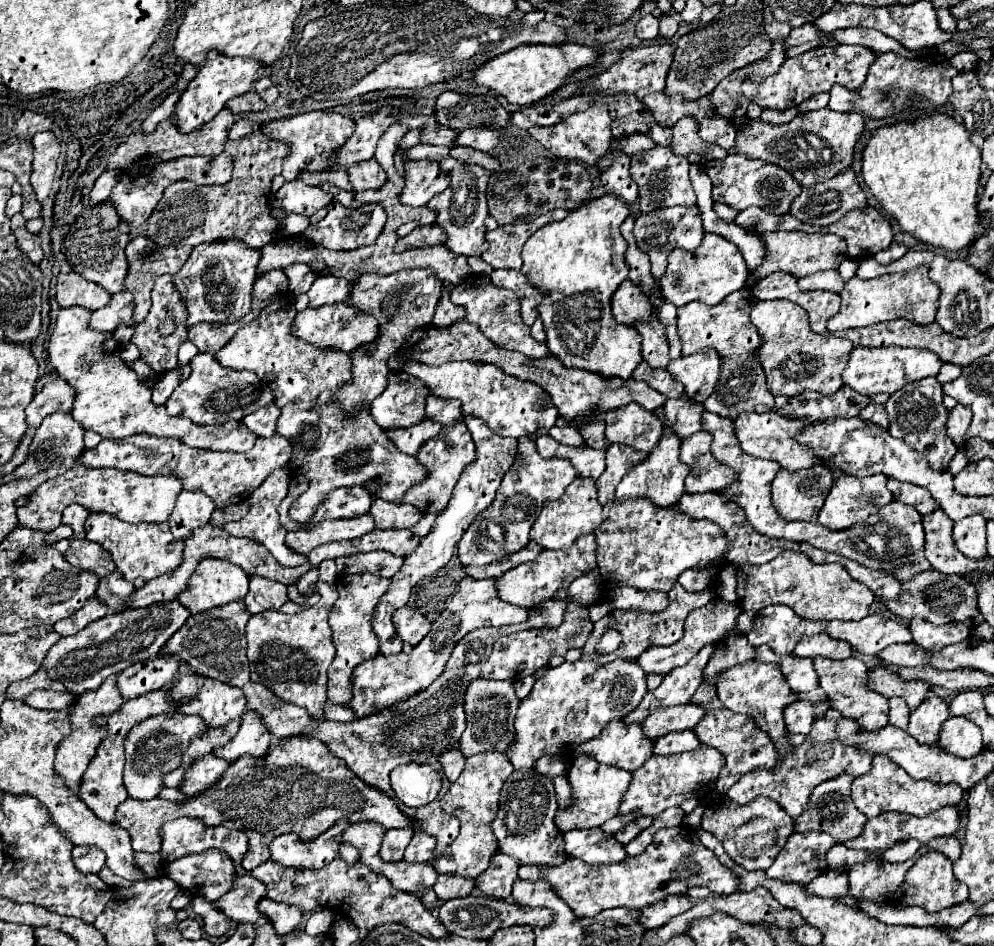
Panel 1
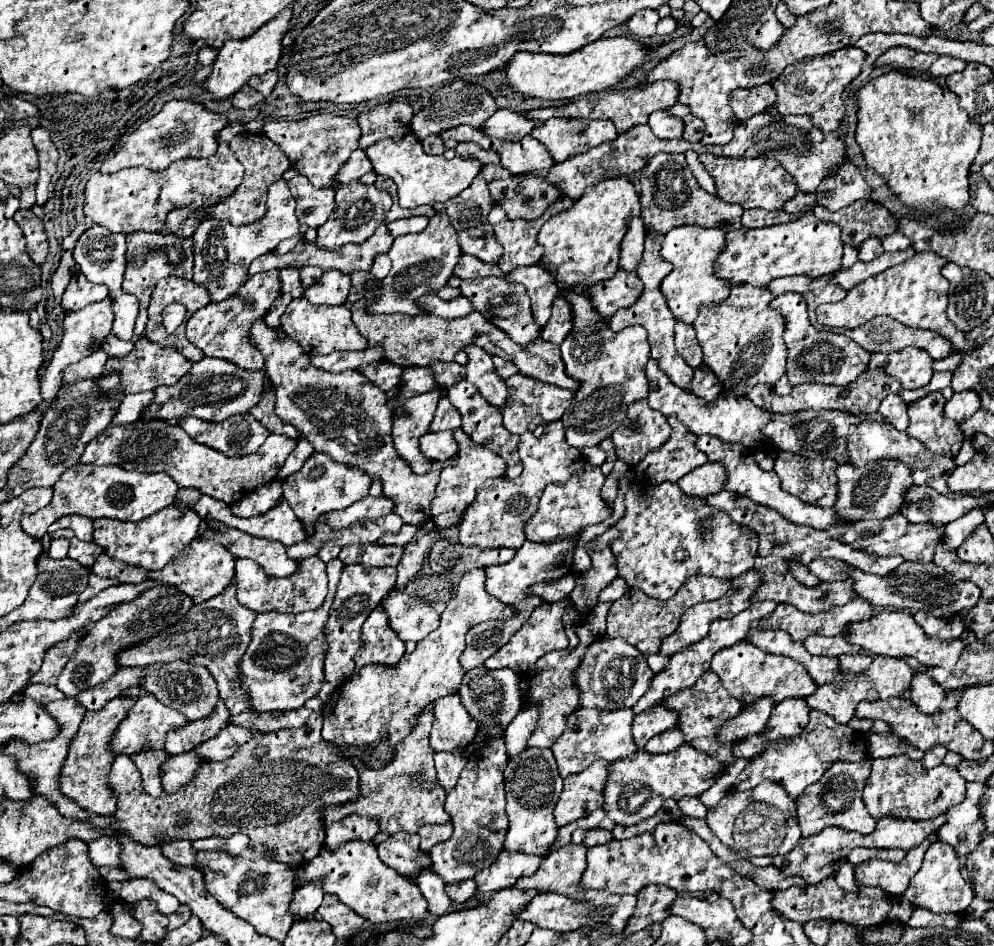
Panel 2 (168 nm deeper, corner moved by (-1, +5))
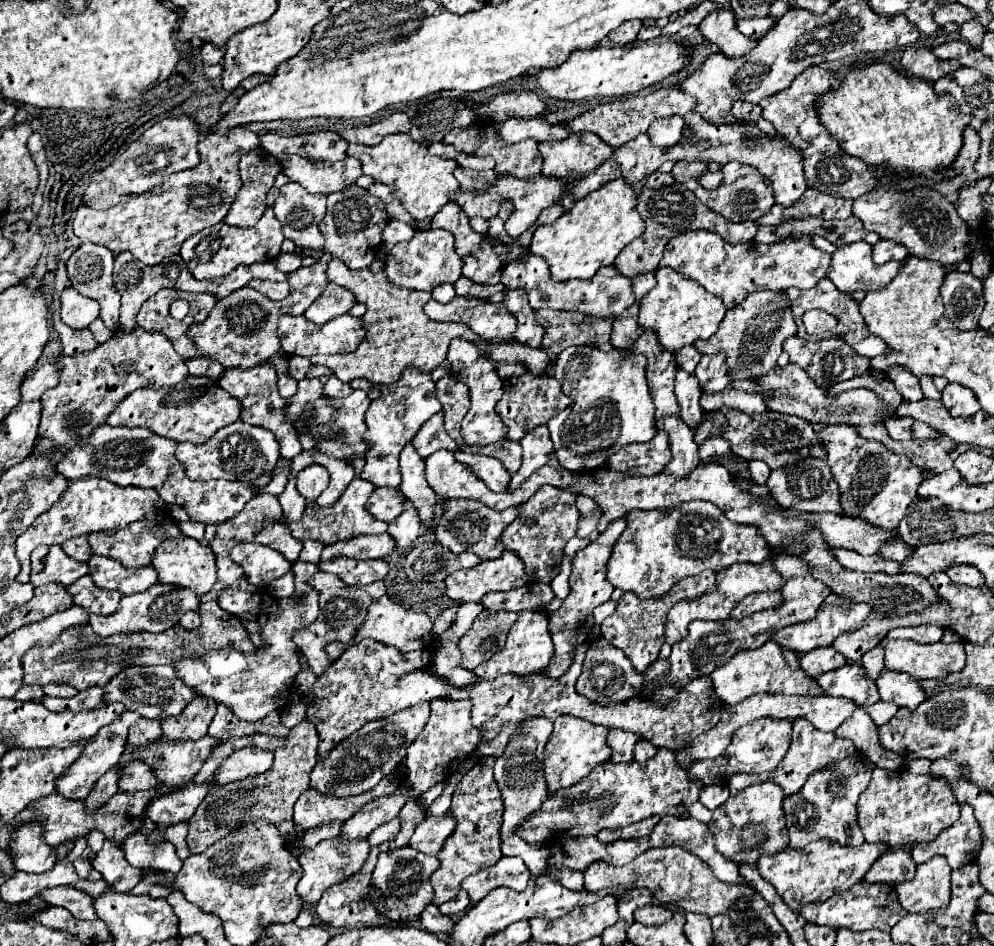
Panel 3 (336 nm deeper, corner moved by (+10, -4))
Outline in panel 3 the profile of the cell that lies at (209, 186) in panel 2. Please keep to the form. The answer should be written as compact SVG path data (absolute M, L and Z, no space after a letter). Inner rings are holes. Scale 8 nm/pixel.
M232 128L232 132L228 132L228 136L208 134L200 142L200 164L192 170L174 172L174 174L166 176L164 184L156 186L152 192L144 192L140 196L122 196L122 200L116 206L106 208L106 210L88 208L88 204L80 202L80 206L76 208L74 222L72 222L74 224L74 234L82 242L94 242L94 244L106 246L114 254L120 254L120 252L128 250L148 266L160 264L166 256L178 254L180 246L186 238L190 238L192 234L200 232L204 228L210 228L210 226L222 222L222 218L226 216L232 200L236 198L236 192L242 186L240 174L238 174L238 160L246 152L246 148L258 148L258 146L260 146L258 134L250 132L248 128Z

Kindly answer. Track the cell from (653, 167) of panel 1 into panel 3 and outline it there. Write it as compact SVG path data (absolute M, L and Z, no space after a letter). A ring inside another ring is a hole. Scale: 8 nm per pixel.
M660 170L652 172L652 176L648 176L646 184L642 186L642 192L638 194L638 206L636 206L638 214L642 216L646 230L642 236L638 236L636 240L632 240L616 258L614 266L618 268L618 272L622 272L624 276L632 278L636 274L642 272L652 272L656 270L656 266L662 260L662 252L666 242L682 232L690 232L690 230L708 230L714 234L720 234L728 244L742 244L742 242L750 242L756 234L756 224L732 224L730 220L724 220L724 216L720 216L718 212L712 212L712 208L700 204L700 200L696 200L696 196L692 192L688 192L682 184L676 184L676 180L672 180L672 174L664 174Z

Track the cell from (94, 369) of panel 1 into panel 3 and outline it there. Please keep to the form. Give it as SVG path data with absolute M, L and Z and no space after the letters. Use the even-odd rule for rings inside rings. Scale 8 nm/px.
M242 420L228 424L220 428L212 436L212 440L204 444L181 442L177 444L175 456L186 468L186 474L192 480L212 480L212 478L224 478L224 480L254 480L262 472L272 472L276 466L276 460L280 458L276 436L270 430L246 424Z

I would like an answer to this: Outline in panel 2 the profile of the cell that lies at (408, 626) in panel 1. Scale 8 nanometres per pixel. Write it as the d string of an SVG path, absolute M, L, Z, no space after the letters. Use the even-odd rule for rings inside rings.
M389 591L383 599L383 611L401 641L421 641L439 627L439 613L405 591Z

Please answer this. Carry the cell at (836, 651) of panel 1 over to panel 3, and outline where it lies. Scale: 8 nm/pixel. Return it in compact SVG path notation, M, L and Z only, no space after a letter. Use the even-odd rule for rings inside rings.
M832 646L826 648L814 648L812 652L802 654L800 666L808 676L818 676L828 670L836 670L846 664L846 658L840 656Z

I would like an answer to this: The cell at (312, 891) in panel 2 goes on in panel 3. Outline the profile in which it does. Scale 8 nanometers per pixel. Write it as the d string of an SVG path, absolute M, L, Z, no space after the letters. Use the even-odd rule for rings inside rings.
M338 838L334 840L324 840L320 842L316 848L312 850L304 850L300 854L300 866L304 870L300 882L298 882L298 896L300 900L304 902L304 908L312 908L314 904L318 904L318 900L322 898L322 894L332 886L332 884L338 884L342 882L344 878L352 876L352 872L356 874L362 864L366 862L368 858L368 852L370 852L370 844L368 840L352 840L352 842L340 842Z

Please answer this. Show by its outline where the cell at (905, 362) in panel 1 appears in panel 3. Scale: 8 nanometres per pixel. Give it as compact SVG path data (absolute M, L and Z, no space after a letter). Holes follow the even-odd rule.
M892 366L886 372L888 380L892 380L892 384L896 386L896 390L904 396L904 400L922 400L922 390L918 384L918 378L912 372L906 372L906 368L900 366Z

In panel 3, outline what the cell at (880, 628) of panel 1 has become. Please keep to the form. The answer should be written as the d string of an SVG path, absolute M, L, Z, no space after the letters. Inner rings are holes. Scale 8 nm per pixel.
M882 640L884 644L884 668L894 670L894 672L906 672L908 676L912 676L914 680L938 680L944 678L952 672L962 670L966 654L964 654L964 642L952 642L952 644L944 644L944 642L936 642L936 644L918 644L912 640Z

